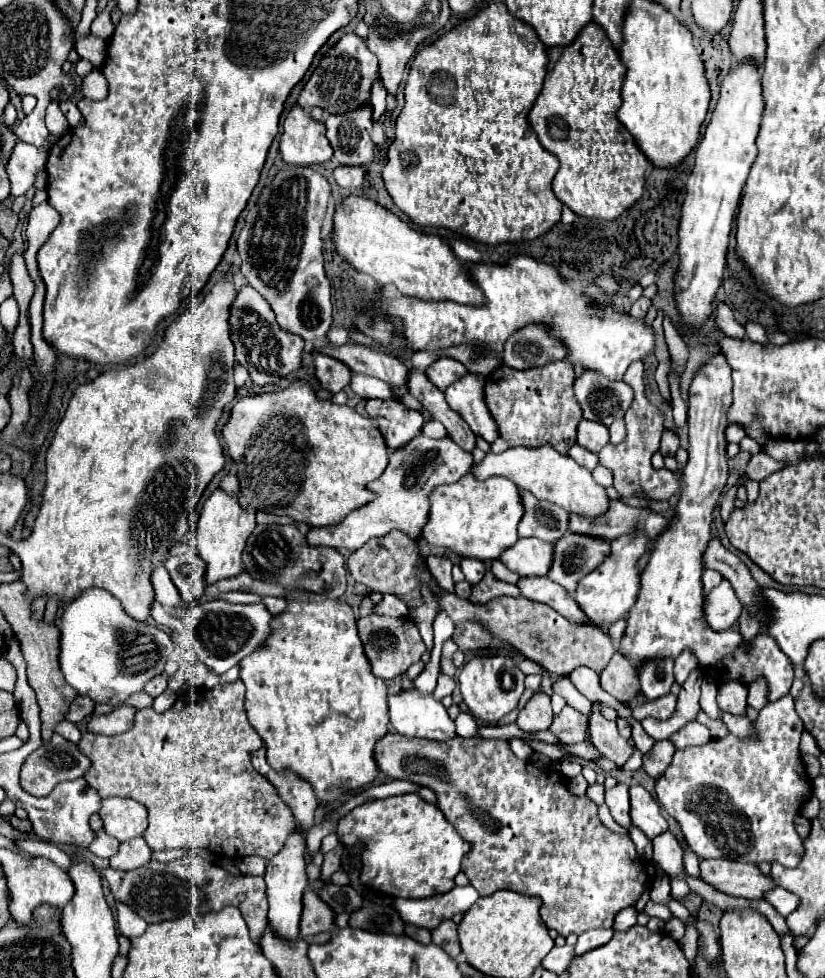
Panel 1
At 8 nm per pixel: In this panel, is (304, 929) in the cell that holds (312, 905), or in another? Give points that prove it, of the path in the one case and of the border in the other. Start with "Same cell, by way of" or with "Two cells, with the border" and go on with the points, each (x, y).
Same cell, by way of (303, 928)

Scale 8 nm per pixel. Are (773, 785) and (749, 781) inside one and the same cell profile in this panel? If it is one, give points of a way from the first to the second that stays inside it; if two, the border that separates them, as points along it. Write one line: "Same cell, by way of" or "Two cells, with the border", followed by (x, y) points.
Same cell, by way of (761, 778)

